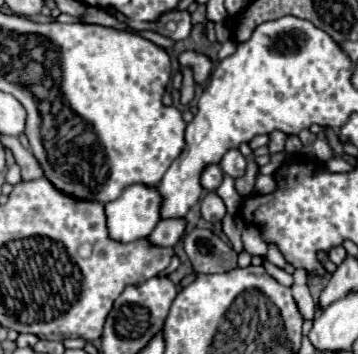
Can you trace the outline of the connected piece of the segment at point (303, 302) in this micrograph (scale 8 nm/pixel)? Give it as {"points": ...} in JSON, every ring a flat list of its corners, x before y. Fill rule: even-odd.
{"points":[[296,269,294,271,294,285,292,285,292,297,302,313,304,319,314,319,314,313,316,313,316,305,314,305,314,299,310,295,310,289,308,289,308,275,302,271,302,269]]}

